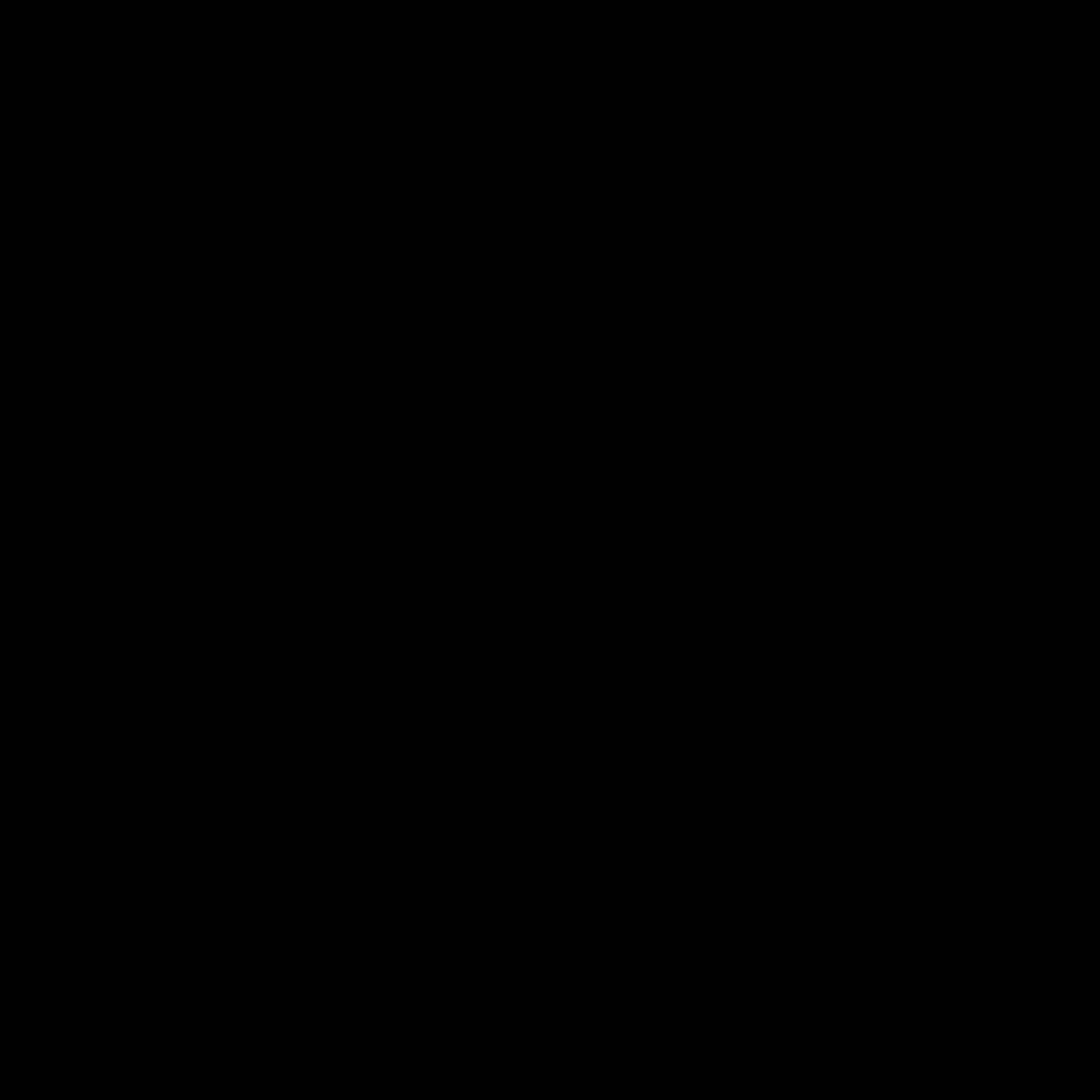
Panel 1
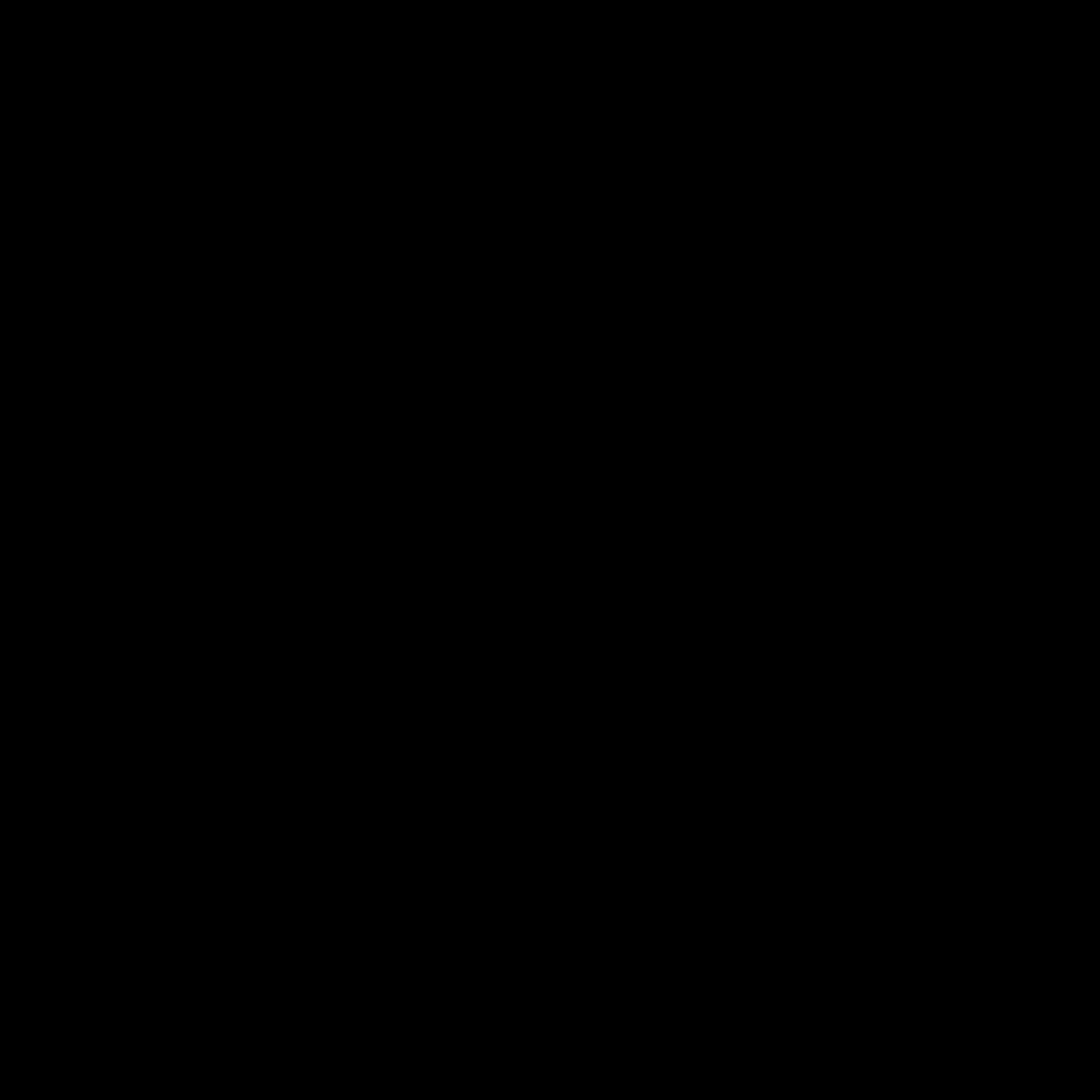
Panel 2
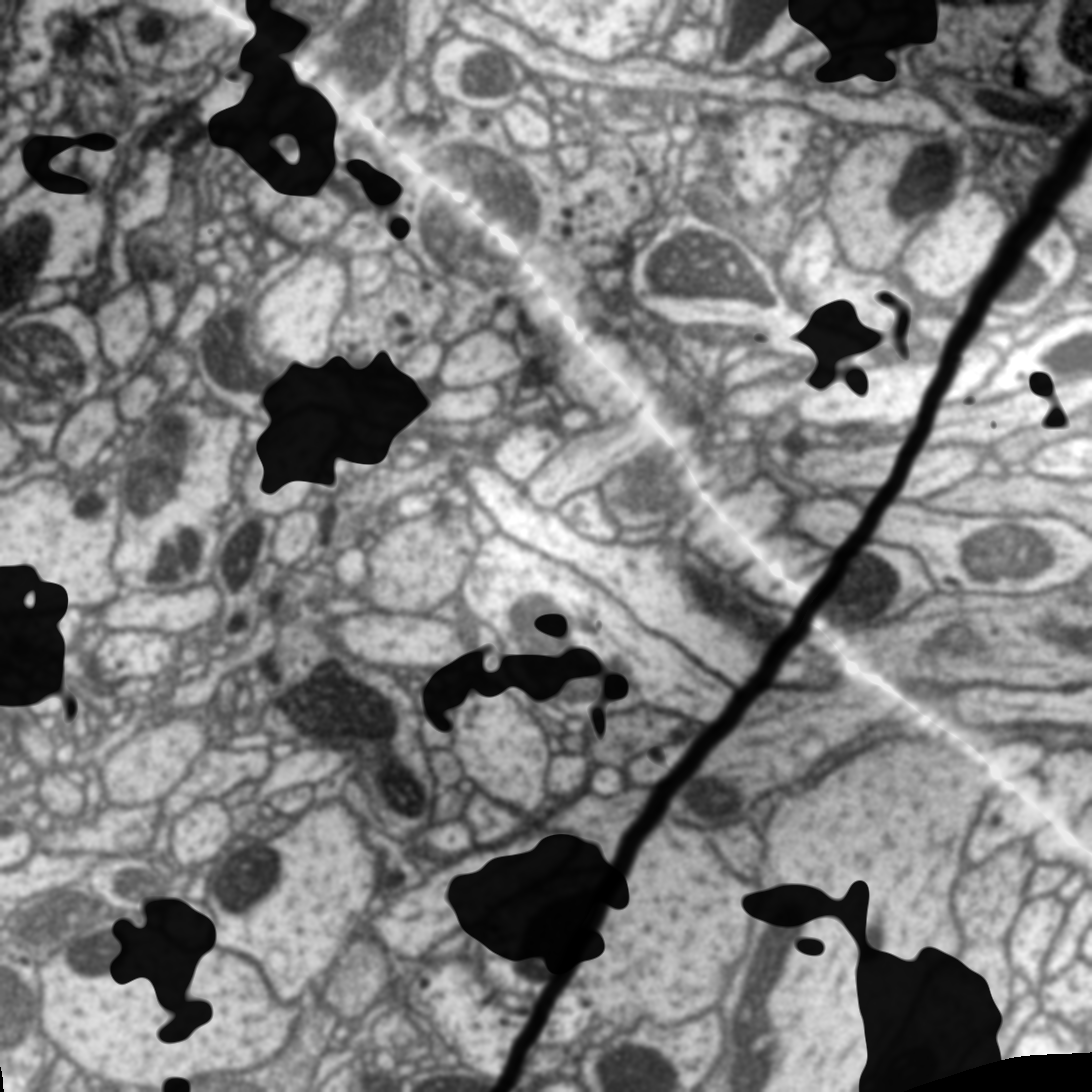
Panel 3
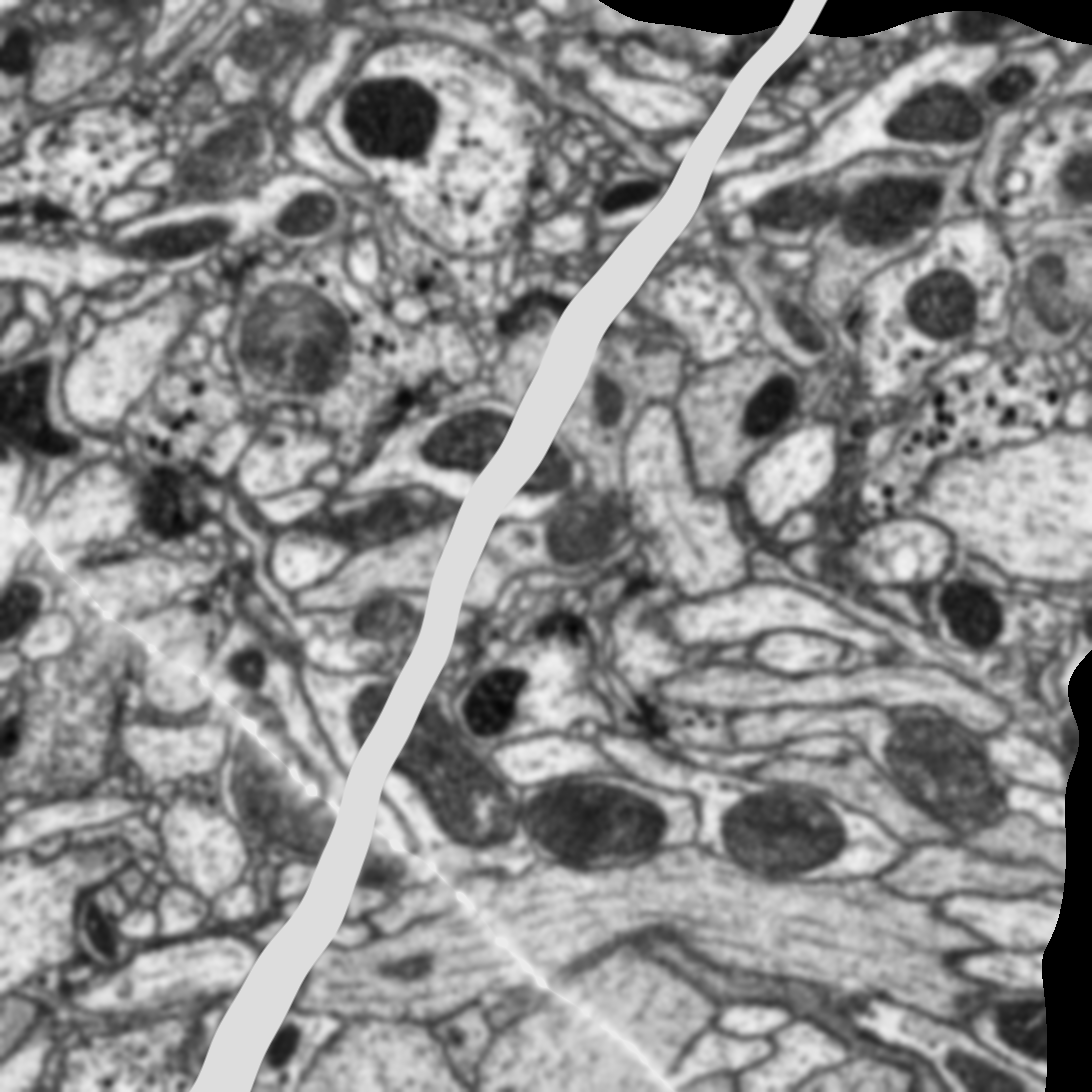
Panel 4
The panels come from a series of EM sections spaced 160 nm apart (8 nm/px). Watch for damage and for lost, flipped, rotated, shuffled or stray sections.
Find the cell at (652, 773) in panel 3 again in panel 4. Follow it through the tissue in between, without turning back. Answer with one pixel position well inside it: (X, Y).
(415, 904)

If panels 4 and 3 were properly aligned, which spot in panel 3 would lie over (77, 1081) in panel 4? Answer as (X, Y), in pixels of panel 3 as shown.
(454, 992)

